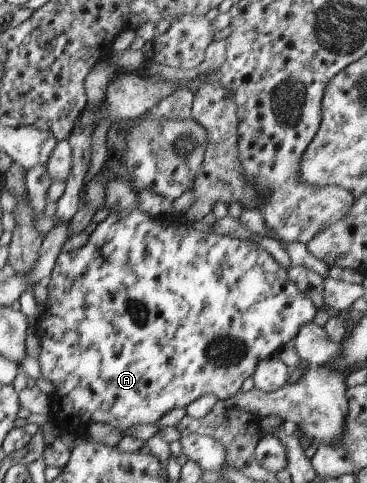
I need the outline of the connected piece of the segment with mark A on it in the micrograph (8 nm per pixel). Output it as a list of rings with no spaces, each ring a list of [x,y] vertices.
[[[103,169],[103,207],[109,211],[107,217],[99,222],[89,234],[87,243],[81,248],[69,252],[59,252],[49,275],[47,300],[37,315],[37,329],[34,335],[39,337],[38,364],[41,377],[53,385],[51,403],[58,400],[70,421],[79,419],[79,423],[107,423],[115,429],[123,430],[133,425],[155,423],[171,409],[187,407],[191,401],[213,393],[218,400],[227,399],[239,391],[241,384],[249,378],[255,365],[263,359],[277,355],[289,339],[293,339],[301,325],[307,325],[316,312],[316,307],[303,290],[293,280],[290,268],[283,268],[273,257],[255,242],[218,235],[214,232],[200,232],[184,224],[184,215],[172,215],[168,218],[149,217],[137,207],[137,190],[132,181],[119,177],[107,177]]]

